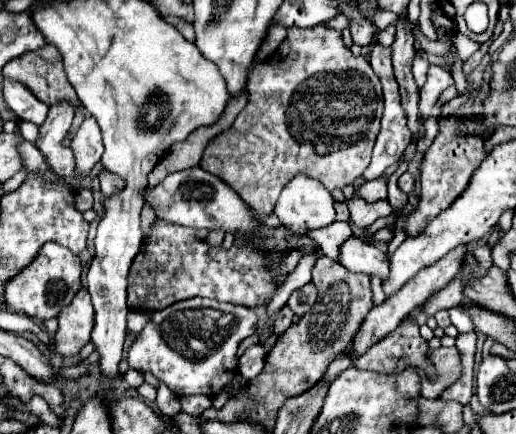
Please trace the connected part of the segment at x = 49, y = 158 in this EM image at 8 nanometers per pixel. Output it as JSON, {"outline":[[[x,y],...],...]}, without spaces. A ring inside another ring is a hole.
{"outline":[[[62,102],[58,106],[50,106],[48,118],[40,126],[38,138],[36,138],[36,148],[44,154],[46,162],[58,176],[72,176],[74,174],[74,158],[70,148],[66,148],[64,136],[70,130],[74,118],[74,110],[70,104]]]}

